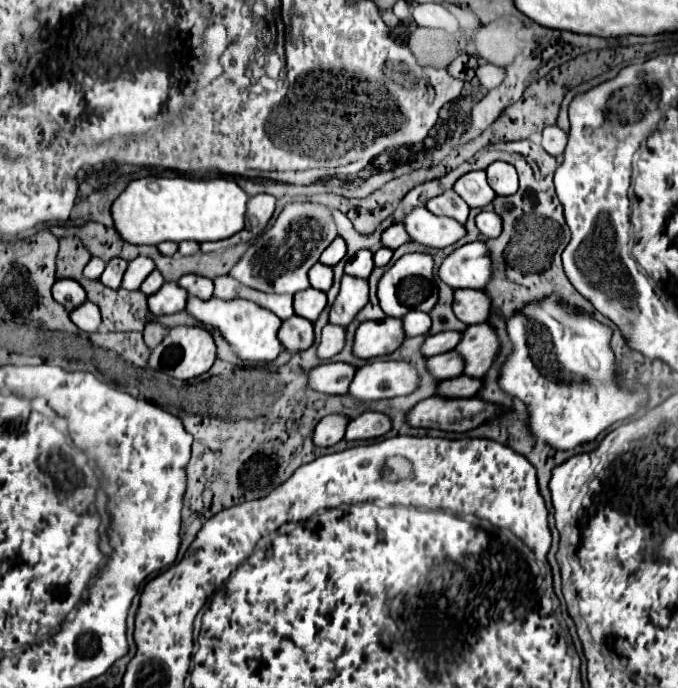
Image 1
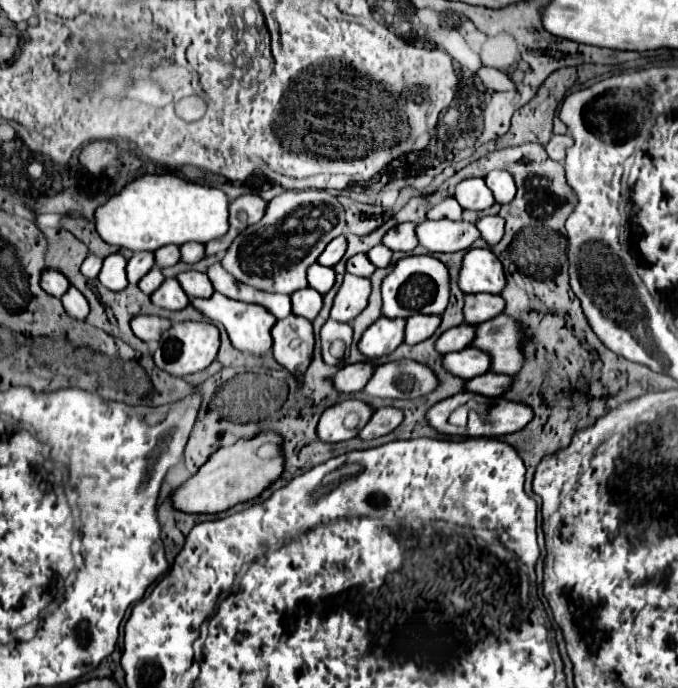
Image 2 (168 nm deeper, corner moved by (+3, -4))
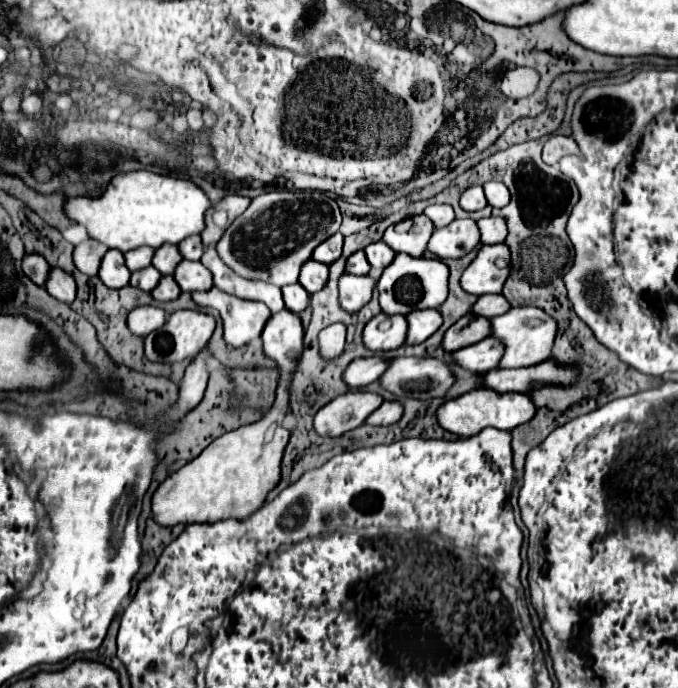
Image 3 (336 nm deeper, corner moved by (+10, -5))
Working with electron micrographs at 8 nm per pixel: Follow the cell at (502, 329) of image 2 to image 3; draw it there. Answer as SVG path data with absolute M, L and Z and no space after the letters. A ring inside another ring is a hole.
M534 306L512 308L506 314L492 318L490 324L492 324L492 336L504 344L504 356L498 368L526 368L550 358L552 342L556 336L556 322L540 308L534 308Z

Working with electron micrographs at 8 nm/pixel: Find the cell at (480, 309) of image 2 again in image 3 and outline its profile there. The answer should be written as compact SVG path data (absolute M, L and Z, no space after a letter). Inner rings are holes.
M492 294L492 296L480 296L476 300L476 304L472 306L472 314L478 314L478 316L484 316L484 318L494 318L494 316L500 316L504 312L510 310L510 304L508 300L502 296L502 294Z

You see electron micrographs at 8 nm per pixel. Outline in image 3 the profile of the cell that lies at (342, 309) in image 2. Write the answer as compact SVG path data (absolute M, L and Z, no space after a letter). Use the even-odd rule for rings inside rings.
M342 274L338 290L340 290L340 306L346 312L358 312L372 298L376 280L372 276L354 276Z

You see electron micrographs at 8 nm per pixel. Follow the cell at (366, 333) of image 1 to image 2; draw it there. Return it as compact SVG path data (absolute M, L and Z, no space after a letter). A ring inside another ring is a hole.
M379 317L361 337L359 351L371 359L395 351L405 339L405 319Z

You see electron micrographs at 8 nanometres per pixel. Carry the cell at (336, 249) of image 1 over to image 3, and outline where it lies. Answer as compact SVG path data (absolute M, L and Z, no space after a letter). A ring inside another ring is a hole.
M336 232L334 236L330 236L328 240L324 240L312 254L312 258L316 262L322 262L322 264L332 264L340 258L342 254L342 234Z

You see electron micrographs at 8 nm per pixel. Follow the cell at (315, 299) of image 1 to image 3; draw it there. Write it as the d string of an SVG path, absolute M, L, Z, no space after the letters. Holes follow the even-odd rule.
M290 284L282 288L282 296L286 302L286 308L294 314L300 314L310 306L310 294L300 284Z

